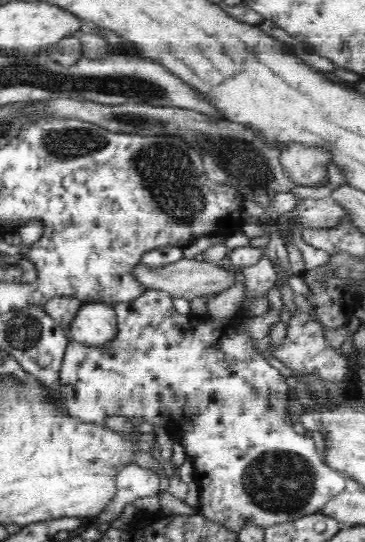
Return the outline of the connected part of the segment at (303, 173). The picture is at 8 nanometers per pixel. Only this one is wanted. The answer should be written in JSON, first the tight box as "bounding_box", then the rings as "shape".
{"bounding_box":[279,145,329,187],"shape":[[[288,145],[280,148],[279,157],[281,166],[284,168],[293,183],[305,187],[324,187],[329,185],[329,176],[326,167],[328,167],[328,150],[320,150],[318,146]]]}

